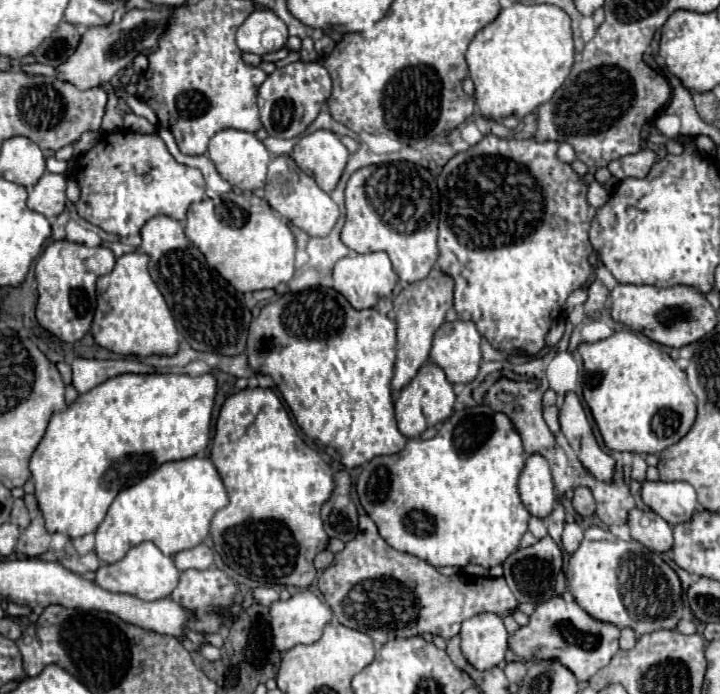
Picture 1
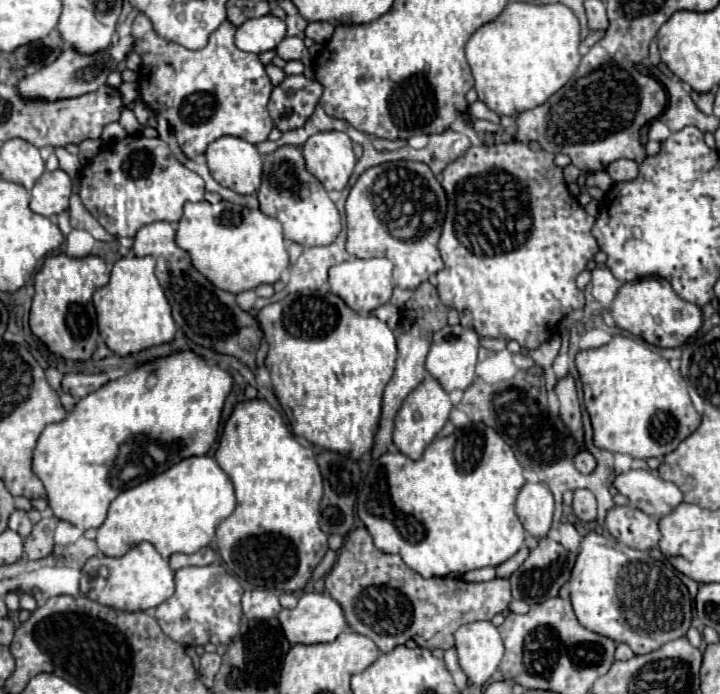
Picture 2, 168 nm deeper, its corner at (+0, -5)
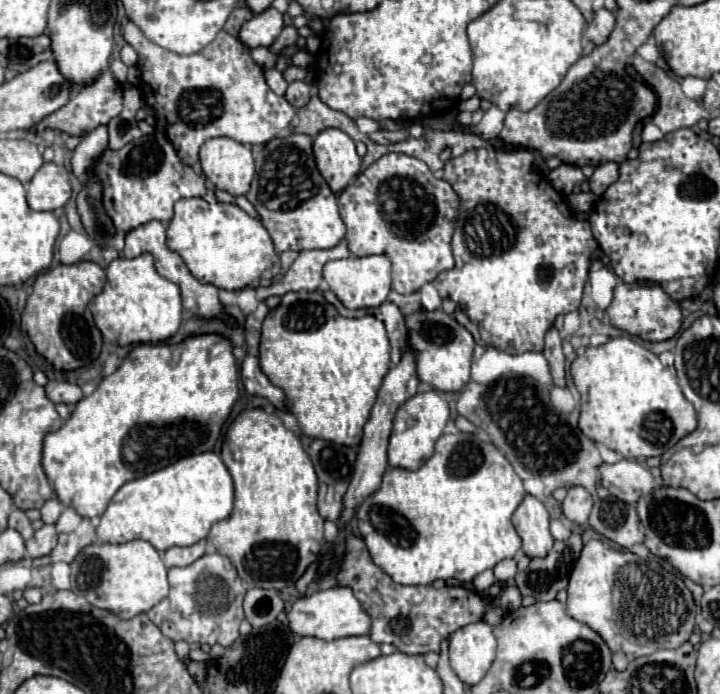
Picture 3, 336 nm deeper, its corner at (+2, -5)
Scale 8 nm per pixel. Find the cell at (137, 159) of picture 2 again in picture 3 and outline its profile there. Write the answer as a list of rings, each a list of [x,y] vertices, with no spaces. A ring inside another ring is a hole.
[[[142,136],[128,142],[120,150],[106,150],[88,176],[98,176],[102,184],[102,204],[118,232],[130,232],[146,222],[172,220],[172,206],[182,198],[204,196],[206,186],[188,164],[184,164],[170,142],[160,142],[154,136]]]

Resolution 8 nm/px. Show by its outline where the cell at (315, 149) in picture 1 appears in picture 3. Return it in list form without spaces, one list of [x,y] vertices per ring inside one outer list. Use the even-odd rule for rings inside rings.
[[[338,128],[322,130],[312,142],[312,150],[320,174],[334,192],[344,190],[360,172],[354,140]]]

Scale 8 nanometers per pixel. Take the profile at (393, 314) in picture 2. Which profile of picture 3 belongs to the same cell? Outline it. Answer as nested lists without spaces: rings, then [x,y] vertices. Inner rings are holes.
[[[384,302],[382,306],[374,308],[372,314],[384,322],[386,330],[388,330],[388,338],[392,344],[392,362],[396,364],[402,356],[402,352],[408,348],[406,340],[408,340],[408,330],[404,324],[404,316],[400,312],[398,306],[394,306],[392,302]]]

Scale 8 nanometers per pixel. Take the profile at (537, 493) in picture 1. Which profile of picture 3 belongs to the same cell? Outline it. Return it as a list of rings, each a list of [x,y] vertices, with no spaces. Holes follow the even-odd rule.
[[[526,494],[512,516],[512,524],[522,538],[522,550],[528,558],[548,554],[554,538],[548,528],[548,510],[538,498]]]

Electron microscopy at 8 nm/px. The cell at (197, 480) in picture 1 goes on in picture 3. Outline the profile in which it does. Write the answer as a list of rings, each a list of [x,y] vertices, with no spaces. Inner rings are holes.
[[[202,452],[180,458],[174,464],[126,482],[110,500],[96,528],[100,542],[124,544],[130,540],[146,540],[158,552],[172,546],[192,546],[204,540],[210,526],[228,518],[234,502],[232,478],[216,452]]]

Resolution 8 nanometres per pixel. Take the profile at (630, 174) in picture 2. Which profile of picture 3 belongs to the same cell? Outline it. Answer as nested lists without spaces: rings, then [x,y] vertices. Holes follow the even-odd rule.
[[[616,162],[600,164],[600,166],[594,170],[594,174],[592,174],[590,190],[592,190],[597,197],[601,197],[606,191],[606,188],[618,180],[618,176],[620,176],[620,166],[618,166]]]

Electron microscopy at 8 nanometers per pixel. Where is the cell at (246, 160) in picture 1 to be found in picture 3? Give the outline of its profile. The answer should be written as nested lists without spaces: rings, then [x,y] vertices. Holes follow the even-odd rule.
[[[210,138],[200,148],[200,164],[206,178],[216,188],[242,196],[248,192],[254,176],[254,158],[250,146],[232,138]]]

